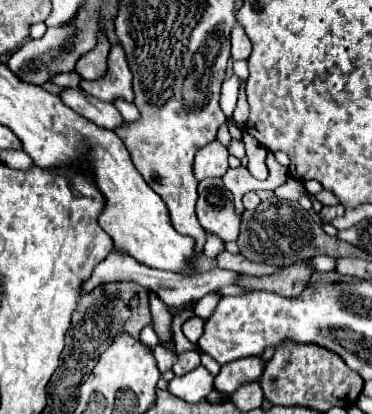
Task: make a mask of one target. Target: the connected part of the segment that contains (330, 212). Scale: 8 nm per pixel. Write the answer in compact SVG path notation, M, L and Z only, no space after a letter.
M335 205L335 207L323 207L323 209L319 211L319 217L321 217L321 221L323 221L323 223L329 223L331 219L341 217L343 213L345 213L345 209L343 209L341 205Z

